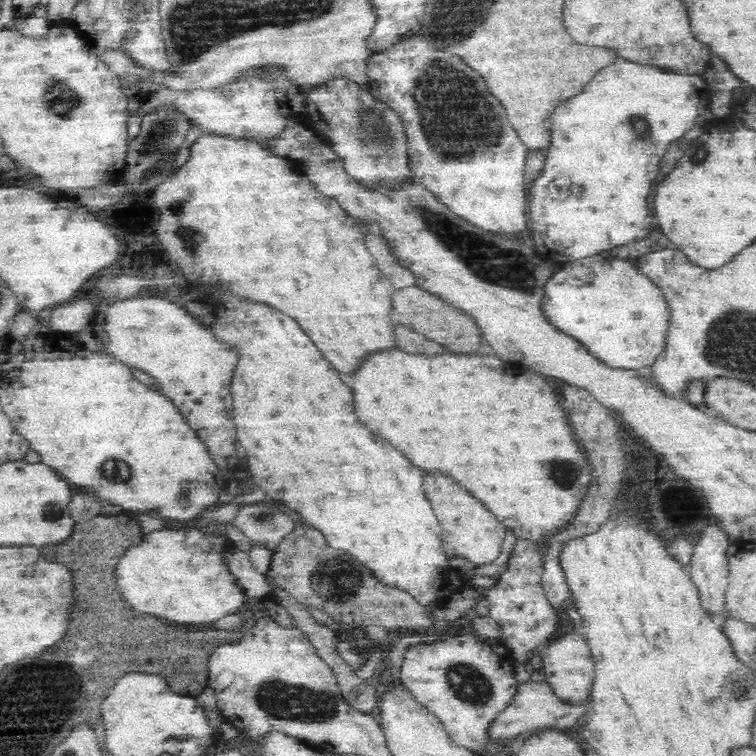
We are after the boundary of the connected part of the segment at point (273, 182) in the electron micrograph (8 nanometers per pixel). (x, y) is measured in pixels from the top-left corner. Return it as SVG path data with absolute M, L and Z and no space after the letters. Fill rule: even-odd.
M204 134L200 136L200 140L195 141L196 144L191 146L190 160L174 174L172 182L162 182L156 188L156 206L160 212L160 222L156 228L156 234L160 236L161 246L166 248L168 252L169 262L174 266L175 271L192 280L198 280L202 284L220 284L228 294L236 294L242 300L248 302L262 302L268 306L274 306L282 312L286 312L288 316L292 316L294 320L308 333L308 336L314 340L314 344L324 352L324 356L334 364L336 370L344 372L344 374L354 374L360 370L360 362L364 362L368 356L390 350L390 348L399 348L396 338L396 326L392 320L390 312L392 312L392 295L397 291L392 281L376 264L372 253L364 246L364 236L360 234L358 222L348 218L338 206L336 200L328 200L326 196L320 196L320 192L316 192L312 188L312 184L308 184L308 180L302 180L296 172L292 172L290 164L284 158L274 156L272 152L268 152L264 148L264 144L260 146L256 140L242 139L234 140L234 137Z

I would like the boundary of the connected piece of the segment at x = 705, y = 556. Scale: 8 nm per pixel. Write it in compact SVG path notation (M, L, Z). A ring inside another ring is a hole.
M711 521L708 528L706 528L706 532L702 534L697 542L697 545L693 546L693 555L689 563L689 575L700 595L700 606L709 614L709 617L716 626L720 626L724 622L724 612L727 611L725 592L728 588L727 549L729 546L730 544L727 542L724 533Z

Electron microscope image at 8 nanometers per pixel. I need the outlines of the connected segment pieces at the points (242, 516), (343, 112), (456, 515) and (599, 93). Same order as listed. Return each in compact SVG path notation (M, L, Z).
M260 502L242 508L231 524L248 537L252 545L264 546L272 552L296 526L296 522L278 508Z
M334 80L314 87L306 102L310 112L304 119L317 133L324 135L354 179L365 185L378 183L388 187L412 180L401 120L387 104L373 98L369 90L362 90L348 80Z
M442 474L424 476L424 492L444 530L444 550L450 558L464 558L478 566L488 565L497 560L506 528L492 516L492 512L488 512L482 506L480 500L474 500L464 488L456 486L456 482L450 476Z
M618 58L614 64L602 68L596 72L596 76L584 86L584 90L572 98L568 98L564 104L560 104L554 112L552 112L552 146L548 148L546 154L546 168L542 172L542 176L529 189L530 198L530 216L529 226L532 226L532 240L536 242L536 250L540 254L540 258L544 260L554 260L554 262L568 262L568 260L583 259L584 256L592 256L598 254L600 250L610 250L620 246L620 244L628 244L636 240L641 240L648 236L650 228L652 228L652 218L650 210L646 206L646 196L650 194L650 182L656 178L656 170L658 170L658 162L660 158L666 154L666 148L670 146L670 142L682 138L694 124L696 118L704 112L708 106L708 96L710 90L706 86L706 82L698 76L698 74L678 74L678 72L662 72L660 68L654 68L650 64L634 64L628 62L624 58Z

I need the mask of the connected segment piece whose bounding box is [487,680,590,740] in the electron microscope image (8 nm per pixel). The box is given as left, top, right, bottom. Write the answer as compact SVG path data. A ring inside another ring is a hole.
M546 681L518 682L515 695L508 701L504 710L499 712L487 726L487 735L490 739L498 740L498 738L517 737L522 731L528 729L536 731L548 727L568 730L582 723L581 716L588 712L590 710L587 706L568 704L558 698Z

